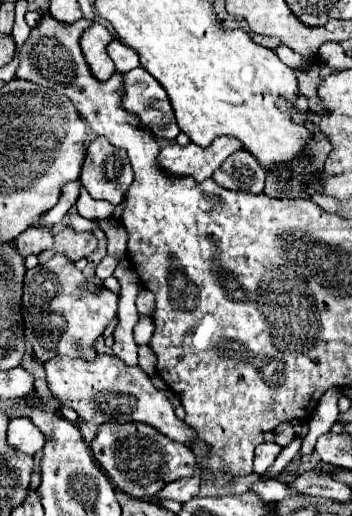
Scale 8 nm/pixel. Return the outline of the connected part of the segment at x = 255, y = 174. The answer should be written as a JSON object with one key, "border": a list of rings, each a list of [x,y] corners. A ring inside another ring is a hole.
{"border":[[[235,151],[213,173],[213,181],[223,189],[261,193],[265,187],[265,171],[251,153]]]}

